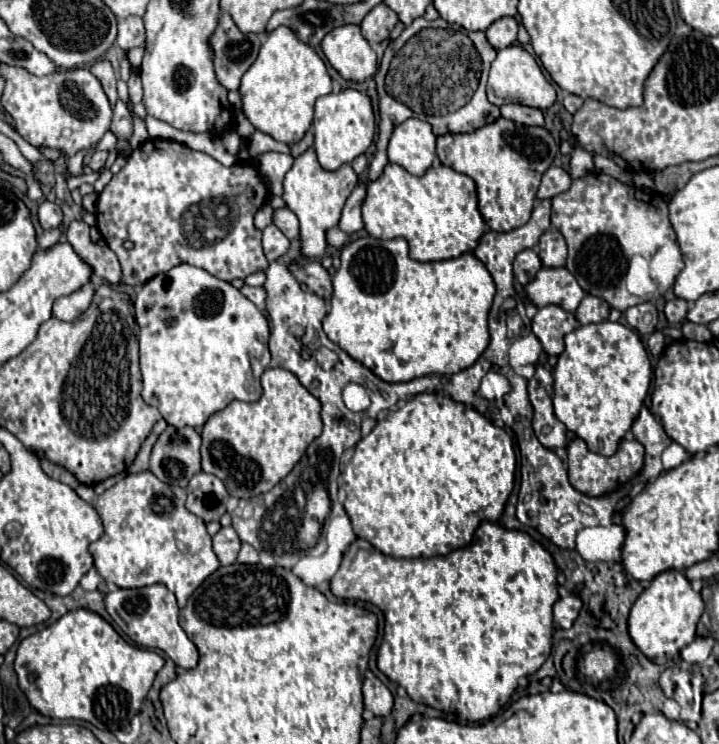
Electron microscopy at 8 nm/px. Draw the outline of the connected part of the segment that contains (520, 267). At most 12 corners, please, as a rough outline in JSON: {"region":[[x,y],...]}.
{"region":[[533,249],[521,251],[513,273],[527,285],[543,263]]}

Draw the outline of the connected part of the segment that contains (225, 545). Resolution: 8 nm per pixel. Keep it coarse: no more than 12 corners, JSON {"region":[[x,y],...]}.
{"region":[[221,527],[213,551],[221,565],[233,565],[241,547],[233,527]]}

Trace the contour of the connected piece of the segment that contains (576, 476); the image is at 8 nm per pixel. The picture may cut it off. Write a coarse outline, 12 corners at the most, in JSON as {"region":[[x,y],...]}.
{"region":[[623,439],[613,457],[567,445],[571,485],[601,497],[639,475],[643,445]]}

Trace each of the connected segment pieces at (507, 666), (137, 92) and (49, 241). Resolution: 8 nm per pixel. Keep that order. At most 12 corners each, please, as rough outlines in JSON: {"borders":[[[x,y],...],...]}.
{"borders":[[[483,521],[397,559],[357,539],[331,593],[385,613],[377,667],[479,723],[549,659],[559,569]],[[131,71],[129,97],[131,101],[139,103],[143,97],[141,79],[137,71]],[[49,229],[39,239],[41,251],[59,243],[61,231]]]}

